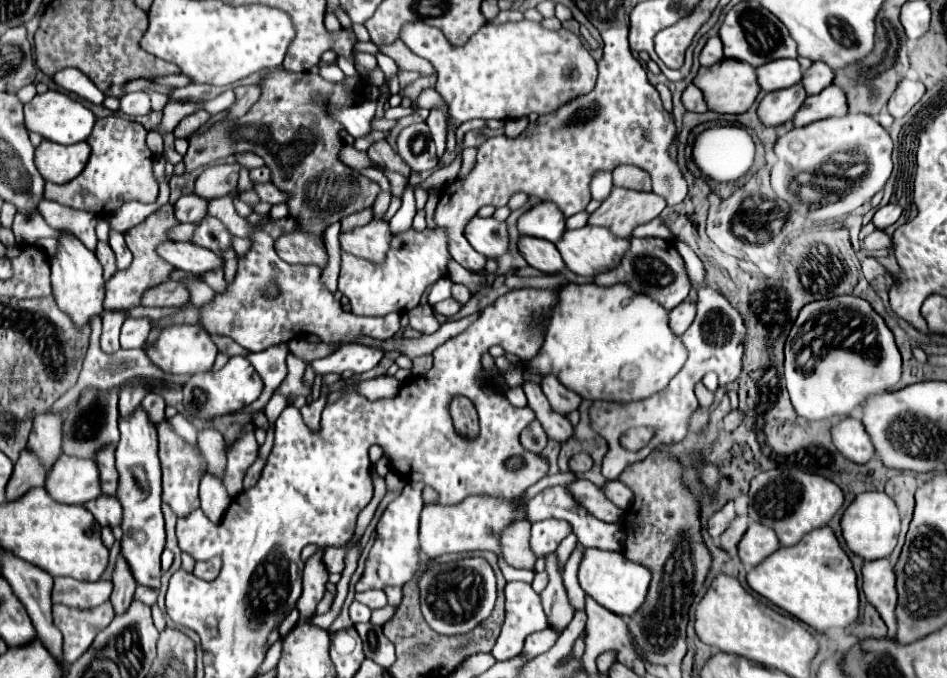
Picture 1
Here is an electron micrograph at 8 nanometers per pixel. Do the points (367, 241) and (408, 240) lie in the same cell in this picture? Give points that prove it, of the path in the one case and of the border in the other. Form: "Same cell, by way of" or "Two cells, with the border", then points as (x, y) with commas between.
Two cells, with the border (344, 254), (349, 256), (356, 256), (375, 264), (383, 264), (385, 256), (387, 256), (390, 248), (392, 234)

